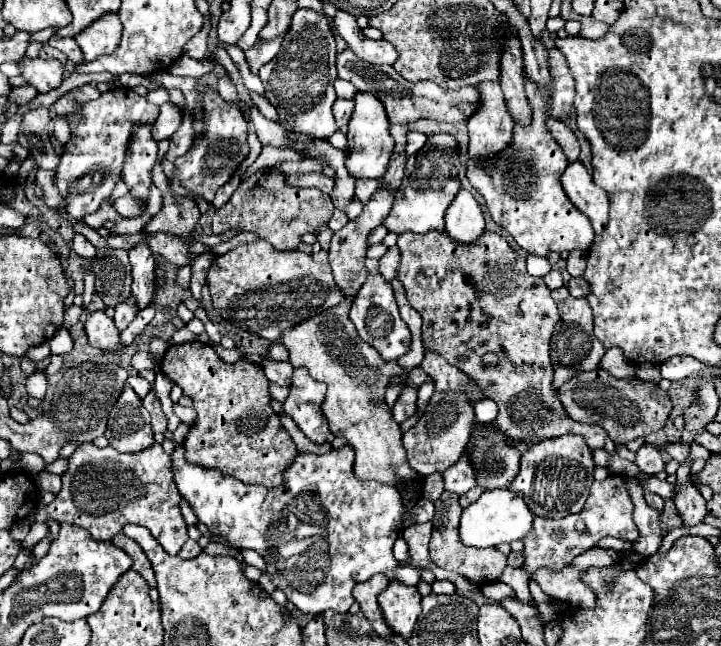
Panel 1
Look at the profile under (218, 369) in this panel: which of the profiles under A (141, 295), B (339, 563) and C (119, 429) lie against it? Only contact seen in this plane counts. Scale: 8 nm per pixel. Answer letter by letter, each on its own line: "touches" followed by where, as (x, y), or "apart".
A: apart
B: touches (233, 476)
C: apart

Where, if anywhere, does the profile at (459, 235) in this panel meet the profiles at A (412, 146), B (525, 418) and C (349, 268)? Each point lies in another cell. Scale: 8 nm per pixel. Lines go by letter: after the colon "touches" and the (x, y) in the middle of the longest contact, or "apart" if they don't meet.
A: apart
B: touches (460, 243)
C: apart

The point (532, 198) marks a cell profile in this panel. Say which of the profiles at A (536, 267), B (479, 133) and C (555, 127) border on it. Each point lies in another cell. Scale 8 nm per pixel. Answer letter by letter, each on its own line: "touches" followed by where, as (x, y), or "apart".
A: touches (535, 254)
B: touches (499, 152)
C: touches (555, 138)

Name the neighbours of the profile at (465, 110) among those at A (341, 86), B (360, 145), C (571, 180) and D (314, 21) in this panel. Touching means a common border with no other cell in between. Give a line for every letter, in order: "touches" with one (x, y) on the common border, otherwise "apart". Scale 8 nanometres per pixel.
A: touches (349, 81)
B: touches (380, 102)
C: apart
D: touches (335, 66)

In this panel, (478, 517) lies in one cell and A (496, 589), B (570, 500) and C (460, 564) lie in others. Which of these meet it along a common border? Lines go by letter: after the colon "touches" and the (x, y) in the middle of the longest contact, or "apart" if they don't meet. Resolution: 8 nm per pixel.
A: apart
B: touches (523, 499)
C: touches (463, 542)

